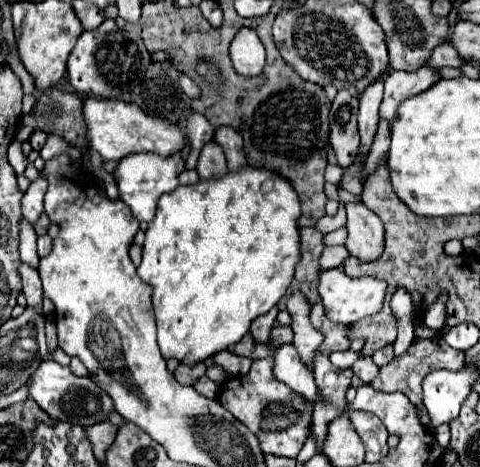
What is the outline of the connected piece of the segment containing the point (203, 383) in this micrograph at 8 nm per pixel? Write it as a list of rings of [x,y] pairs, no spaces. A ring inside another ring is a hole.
[[[207,377],[199,379],[193,387],[195,387],[195,391],[199,391],[199,393],[201,393],[203,397],[207,397],[207,399],[217,399],[217,397],[219,397],[219,385],[213,383],[213,381],[207,379]]]

